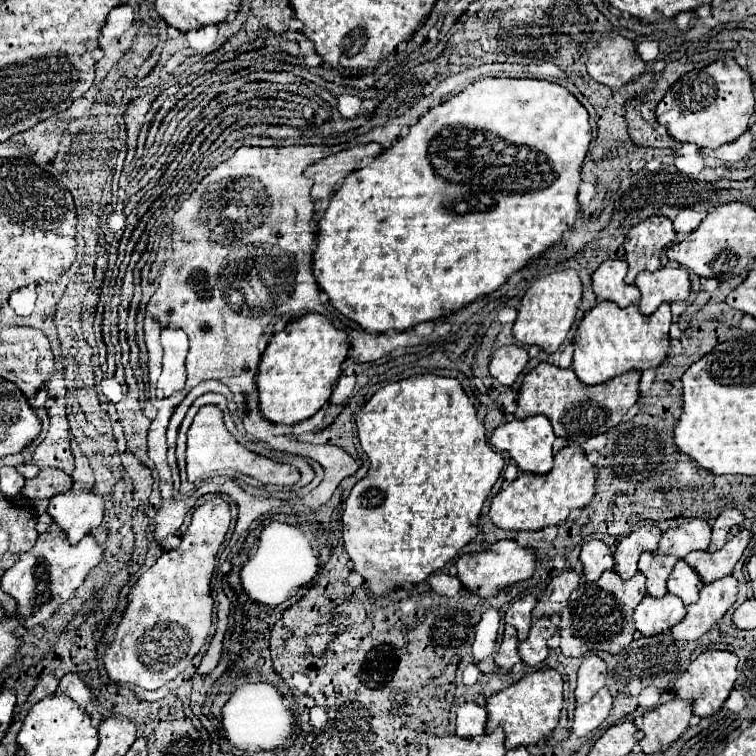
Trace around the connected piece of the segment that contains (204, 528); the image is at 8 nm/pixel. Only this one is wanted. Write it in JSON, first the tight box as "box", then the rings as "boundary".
{"box":[105,497,231,689],"boundary":[[[223,497],[195,509],[181,545],[163,553],[131,589],[129,607],[117,627],[115,641],[105,653],[105,669],[113,681],[159,689],[187,669],[203,647],[213,615],[211,577],[215,557],[231,525],[231,509]]]}

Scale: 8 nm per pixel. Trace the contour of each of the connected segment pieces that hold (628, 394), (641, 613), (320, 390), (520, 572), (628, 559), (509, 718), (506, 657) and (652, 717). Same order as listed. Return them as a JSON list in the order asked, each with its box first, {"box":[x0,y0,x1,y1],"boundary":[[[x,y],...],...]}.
[{"box":[515,363,639,443],"boundary":[[[539,363],[523,379],[517,397],[515,417],[527,419],[531,415],[545,415],[551,421],[557,437],[563,437],[573,443],[585,443],[587,439],[599,433],[607,433],[623,421],[625,413],[639,399],[639,377],[639,371],[627,371],[603,385],[583,385],[573,369],[561,369],[551,363]]]},{"box":[633,593,685,637],"boundary":[[[667,593],[661,599],[647,595],[633,611],[633,625],[641,635],[651,637],[671,629],[673,625],[683,621],[683,617],[685,617],[685,605],[679,597],[671,593]]]},{"box":[257,313,349,425],"boundary":[[[307,313],[291,321],[281,333],[275,333],[261,357],[257,387],[259,407],[271,423],[295,425],[313,417],[331,397],[341,375],[341,365],[349,355],[347,333],[319,313]]]},{"box":[457,541,535,597],"boundary":[[[497,541],[491,545],[491,549],[481,551],[481,553],[467,553],[457,561],[457,569],[459,569],[459,579],[463,581],[463,585],[477,593],[479,597],[493,597],[497,595],[501,589],[517,583],[517,581],[525,581],[533,575],[535,571],[535,553],[529,547],[519,547],[515,541]]]},{"box":[613,523,661,579],"boundary":[[[647,523],[635,529],[631,535],[623,537],[623,541],[617,545],[613,559],[615,559],[615,571],[621,579],[631,579],[637,573],[637,559],[645,551],[655,551],[659,543],[661,531],[657,525]]]},{"box":[485,669,563,747],"boundary":[[[541,669],[525,675],[521,681],[509,685],[507,689],[485,699],[485,709],[489,713],[485,733],[493,733],[497,727],[505,731],[505,747],[527,747],[539,741],[547,741],[557,723],[563,705],[563,679],[555,669]]]},{"box":[495,625,521,671],"boundary":[[[505,625],[505,633],[503,633],[503,643],[495,655],[495,665],[501,667],[501,669],[507,669],[511,671],[513,665],[517,665],[521,661],[519,653],[517,653],[517,645],[519,645],[519,639],[517,639],[517,631],[511,627],[511,625]]]},{"box":[639,699,693,753],"boundary":[[[673,699],[665,705],[647,711],[639,725],[639,729],[645,735],[639,741],[641,751],[657,753],[663,751],[667,745],[671,745],[673,741],[677,741],[689,727],[691,715],[693,715],[693,705],[691,701],[683,699]]]}]

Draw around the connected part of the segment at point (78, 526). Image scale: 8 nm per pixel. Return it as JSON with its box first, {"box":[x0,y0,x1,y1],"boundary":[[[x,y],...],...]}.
{"box":[47,489,105,543],"boundary":[[[71,489],[49,499],[47,513],[67,533],[69,541],[77,543],[101,525],[105,515],[103,497],[97,497],[93,491]]]}

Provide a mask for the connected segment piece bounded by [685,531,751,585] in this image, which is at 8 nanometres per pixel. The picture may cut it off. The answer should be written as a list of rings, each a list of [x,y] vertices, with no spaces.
[[[741,531],[735,537],[731,537],[723,549],[709,553],[709,551],[691,551],[685,561],[695,569],[703,585],[709,585],[721,577],[727,577],[733,573],[735,563],[741,559],[743,551],[747,549],[751,539],[749,531]]]

